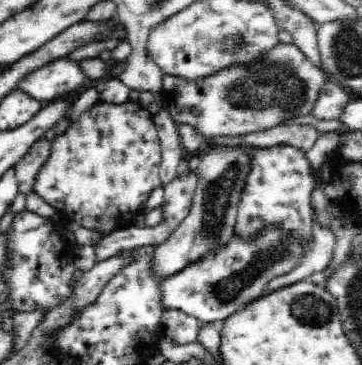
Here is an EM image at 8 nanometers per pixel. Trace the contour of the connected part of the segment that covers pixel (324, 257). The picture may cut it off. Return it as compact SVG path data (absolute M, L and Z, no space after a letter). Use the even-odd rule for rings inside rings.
M313 221L313 237L310 241L310 249L305 253L300 264L290 273L278 275L266 283L264 291L258 298L267 296L278 288L305 281L316 271L324 271L332 261L332 245L336 245L336 235L328 227L318 227L318 222Z

